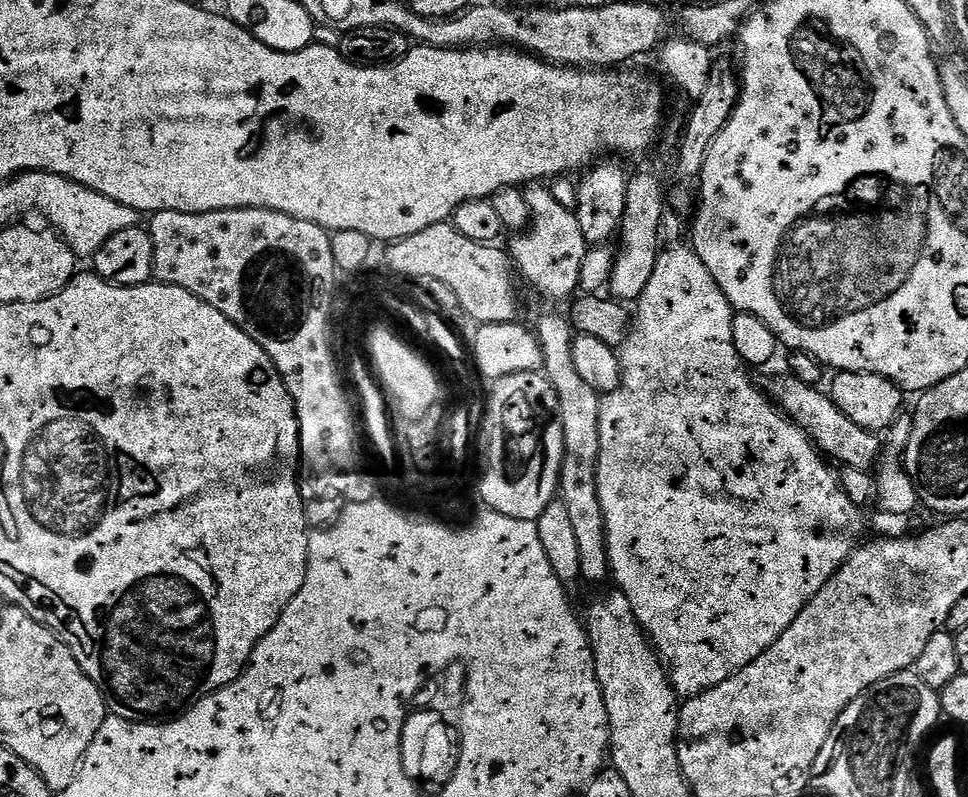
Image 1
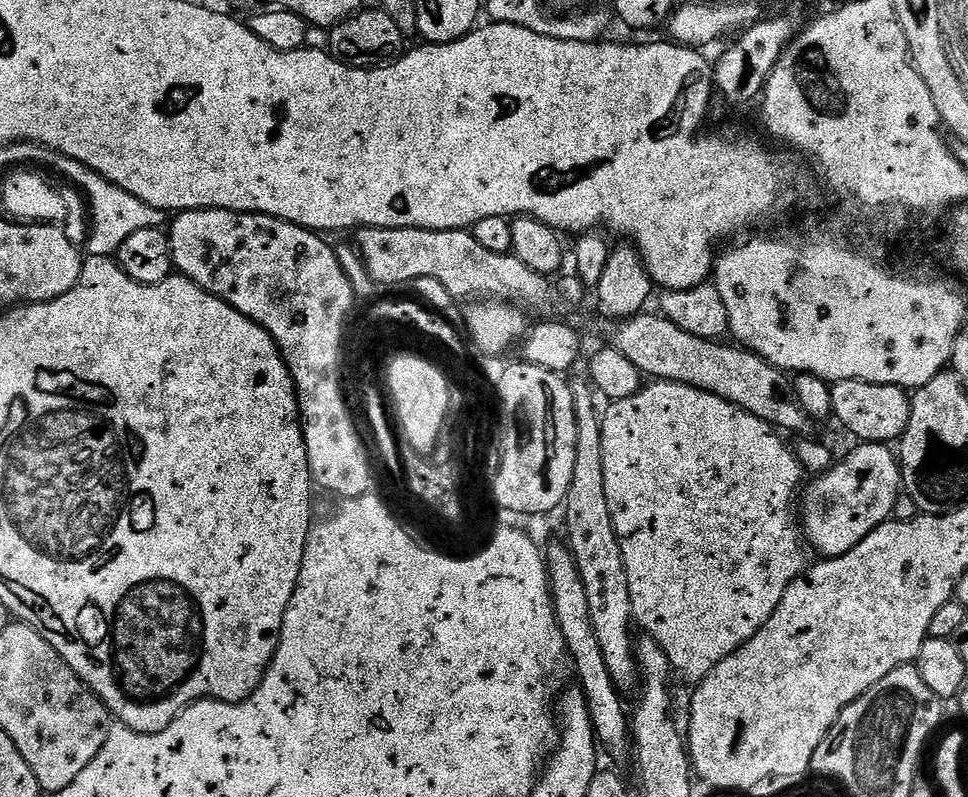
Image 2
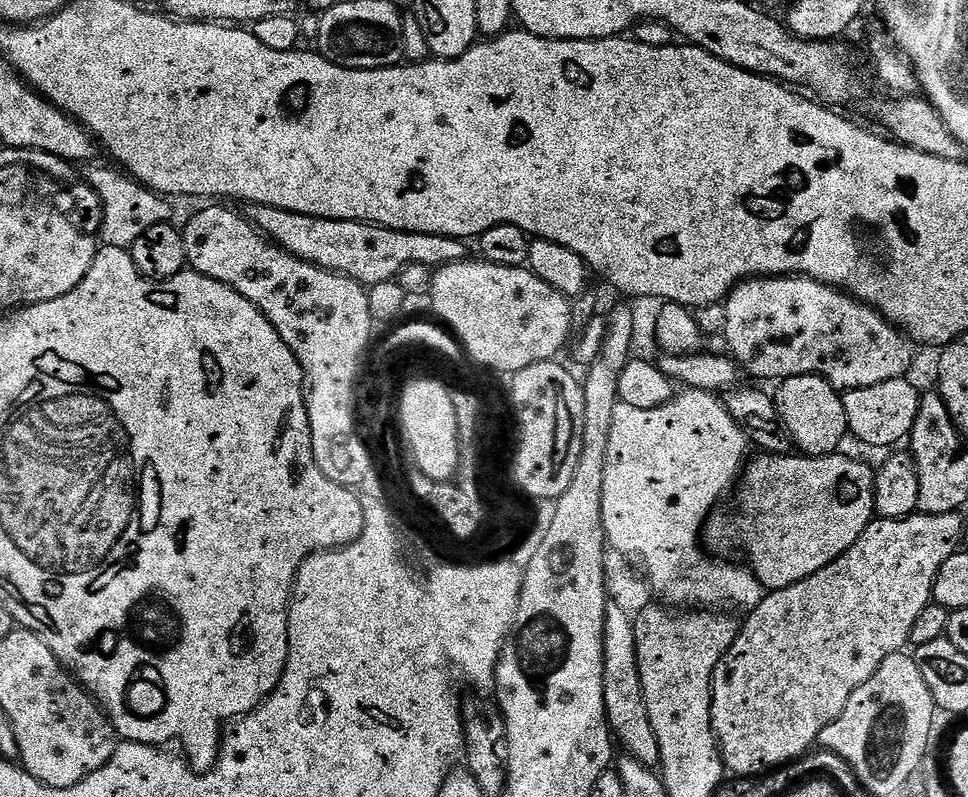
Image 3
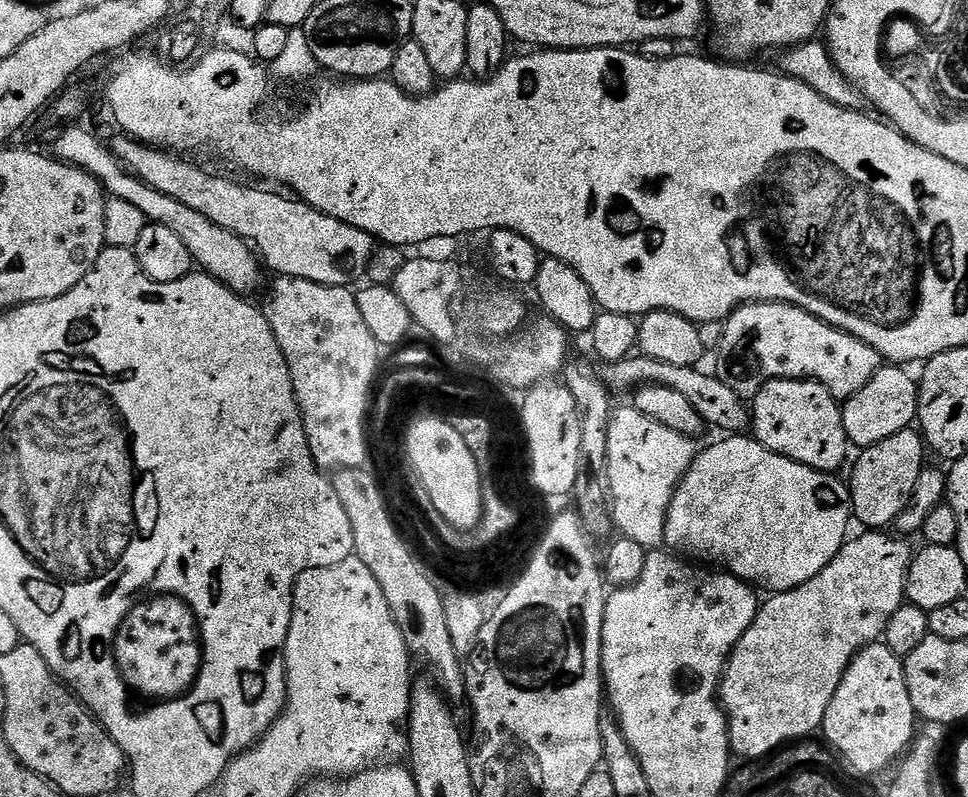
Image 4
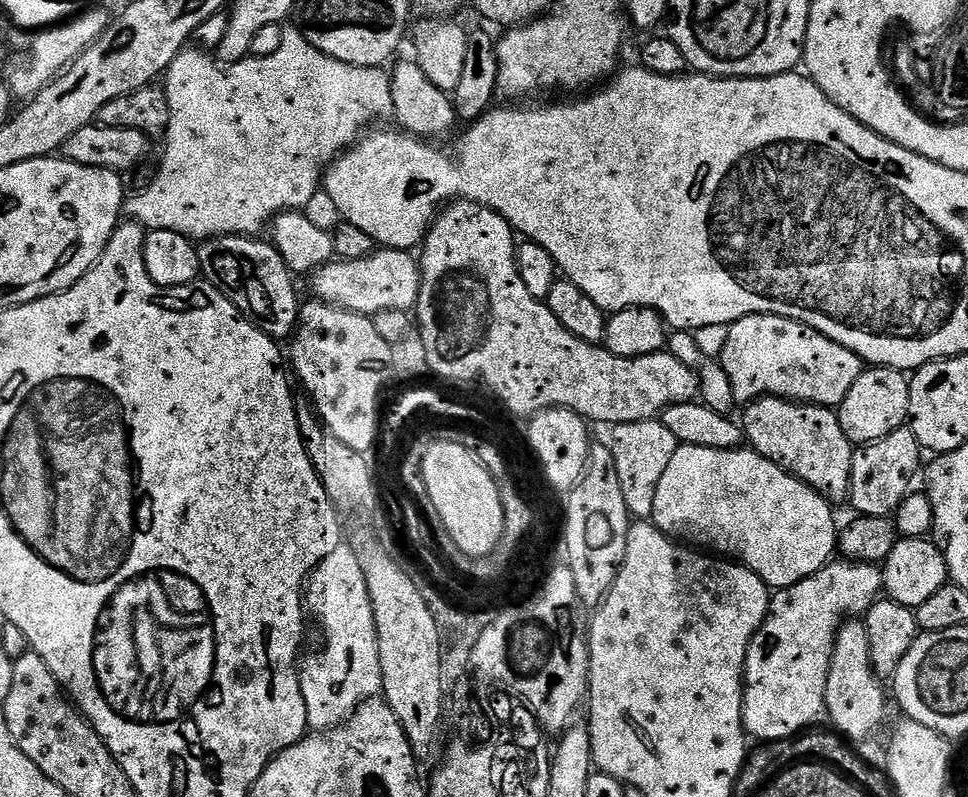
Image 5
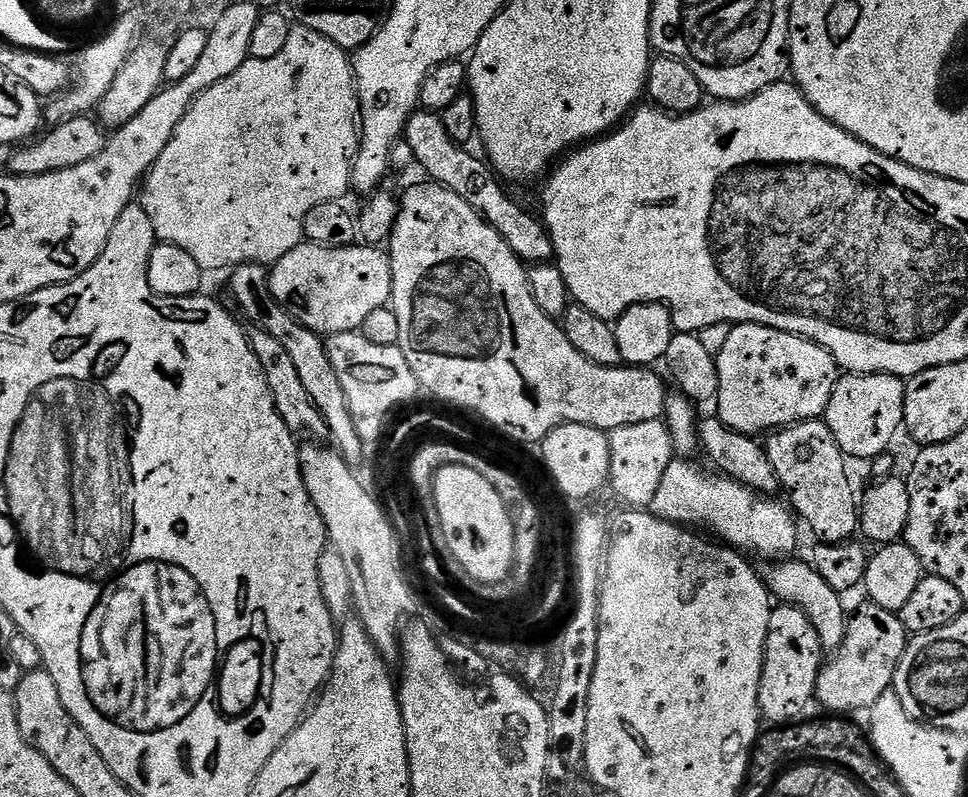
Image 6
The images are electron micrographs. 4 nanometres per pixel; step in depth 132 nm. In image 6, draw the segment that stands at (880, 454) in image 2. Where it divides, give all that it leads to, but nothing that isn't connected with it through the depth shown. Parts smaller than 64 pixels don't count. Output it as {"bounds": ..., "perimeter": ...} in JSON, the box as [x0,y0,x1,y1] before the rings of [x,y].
{"bounds":[651,459,798,558],"perimeter":[[[673,459],[666,470],[658,494],[654,494],[651,511],[660,518],[683,526],[701,524],[709,528],[725,545],[736,550],[753,548],[760,556],[788,558],[796,548],[796,524],[798,520],[785,505],[767,495],[754,492],[723,474],[707,476],[700,468],[688,464],[687,459]]]}

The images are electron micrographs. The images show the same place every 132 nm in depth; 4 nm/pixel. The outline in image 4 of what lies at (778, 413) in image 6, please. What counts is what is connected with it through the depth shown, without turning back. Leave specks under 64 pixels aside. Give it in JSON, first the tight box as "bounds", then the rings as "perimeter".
{"bounds":[718,304,882,402],"perimeter":[[[743,304],[722,328],[718,375],[741,398],[753,398],[772,379],[794,379],[816,380],[843,402],[858,394],[882,367],[878,350],[793,304]]]}

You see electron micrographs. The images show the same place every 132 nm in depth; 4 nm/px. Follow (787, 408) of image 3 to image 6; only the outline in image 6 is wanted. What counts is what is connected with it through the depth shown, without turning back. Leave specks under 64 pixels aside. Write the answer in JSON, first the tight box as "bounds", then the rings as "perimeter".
{"bounds":[765,420,859,544],"perimeter":[[[805,420],[797,424],[791,424],[787,428],[777,429],[771,433],[765,441],[767,456],[774,466],[775,474],[779,479],[781,489],[785,491],[790,502],[791,509],[799,516],[799,519],[808,524],[816,540],[824,544],[840,544],[851,541],[859,529],[859,503],[858,496],[854,494],[854,488],[846,468],[848,463],[844,452],[834,441],[834,434],[830,432],[828,424],[819,420]]]}

